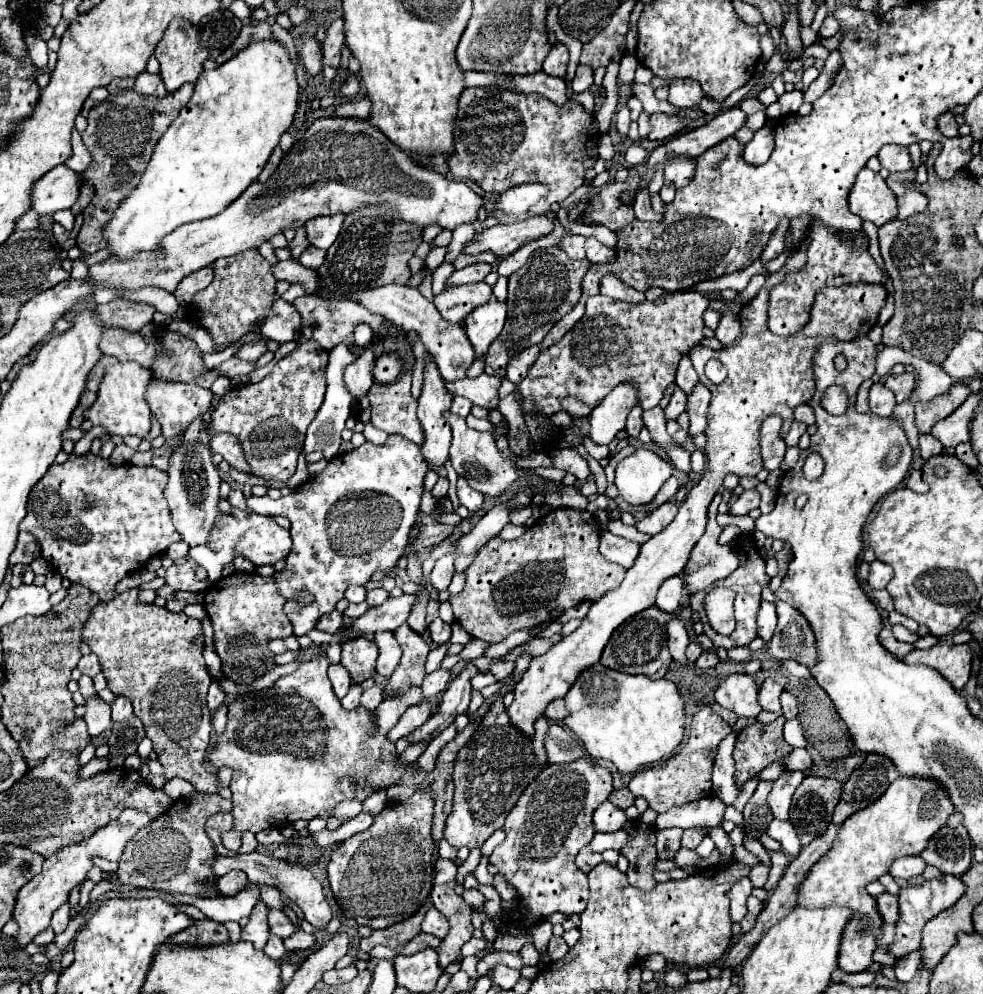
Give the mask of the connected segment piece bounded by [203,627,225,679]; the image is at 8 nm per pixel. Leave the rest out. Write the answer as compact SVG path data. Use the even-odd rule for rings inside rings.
M205 627L205 663L207 663L207 669L211 673L213 679L223 679L223 669L221 669L221 659L219 655L215 653L215 647L213 647L213 629L211 627Z

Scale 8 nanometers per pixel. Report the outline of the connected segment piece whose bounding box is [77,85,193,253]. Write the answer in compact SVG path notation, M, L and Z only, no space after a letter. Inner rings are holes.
M183 85L179 91L171 93L171 99L141 97L135 91L119 91L111 93L105 103L97 103L91 109L83 143L93 155L91 165L85 171L85 181L95 187L95 197L83 211L83 227L77 235L77 247L81 247L85 253L97 253L107 245L103 239L103 227L109 223L119 203L137 187L157 141L179 115L181 107L189 103L191 95L193 85Z

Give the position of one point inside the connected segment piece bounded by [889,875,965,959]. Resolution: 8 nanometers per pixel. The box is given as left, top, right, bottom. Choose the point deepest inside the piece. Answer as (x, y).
(918, 903)

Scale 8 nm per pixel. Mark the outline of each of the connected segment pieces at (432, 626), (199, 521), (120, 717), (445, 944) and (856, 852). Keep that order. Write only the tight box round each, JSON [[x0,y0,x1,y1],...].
[[427,619,451,645],[165,441,219,547],[111,697,133,721],[431,859,473,969],[797,777,953,973]]

